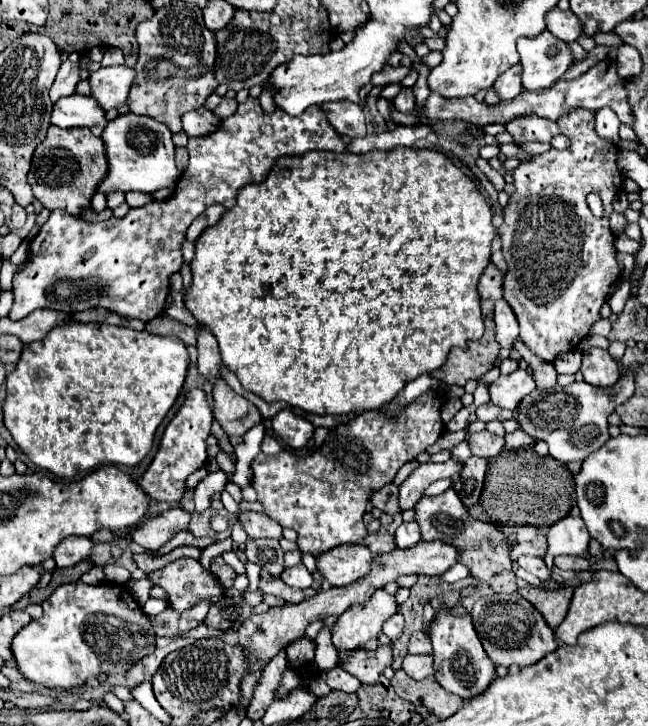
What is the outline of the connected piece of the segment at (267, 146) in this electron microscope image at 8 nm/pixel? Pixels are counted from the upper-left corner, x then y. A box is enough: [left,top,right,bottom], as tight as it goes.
[10,99,346,323]

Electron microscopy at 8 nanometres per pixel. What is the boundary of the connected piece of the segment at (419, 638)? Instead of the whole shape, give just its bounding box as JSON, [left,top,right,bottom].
[408,631,432,653]

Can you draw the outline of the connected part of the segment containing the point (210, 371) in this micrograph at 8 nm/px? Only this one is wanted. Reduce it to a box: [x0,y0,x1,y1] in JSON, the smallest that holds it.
[196,327,220,381]

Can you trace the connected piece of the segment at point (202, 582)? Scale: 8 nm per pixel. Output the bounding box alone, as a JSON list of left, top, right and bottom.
[148,559,224,609]

